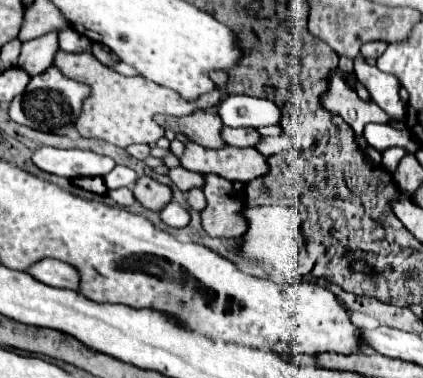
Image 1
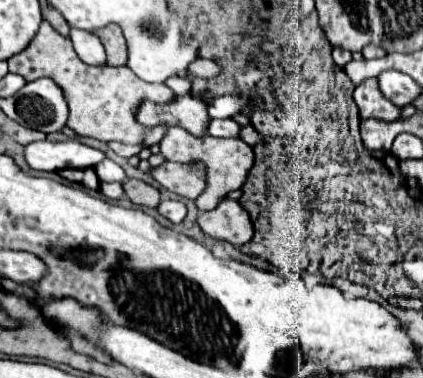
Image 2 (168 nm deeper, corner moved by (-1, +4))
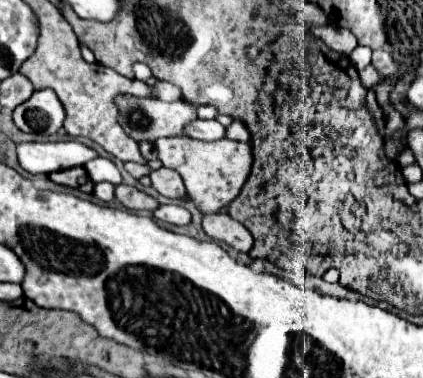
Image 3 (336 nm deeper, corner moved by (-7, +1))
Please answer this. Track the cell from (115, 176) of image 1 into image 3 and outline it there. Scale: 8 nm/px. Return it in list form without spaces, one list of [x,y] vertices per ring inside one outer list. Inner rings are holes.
[[[96,157],[92,161],[88,161],[88,165],[84,165],[88,177],[92,179],[92,183],[100,183],[100,181],[108,181],[112,185],[120,185],[122,177],[120,171],[116,169],[116,165],[110,159],[104,157]]]

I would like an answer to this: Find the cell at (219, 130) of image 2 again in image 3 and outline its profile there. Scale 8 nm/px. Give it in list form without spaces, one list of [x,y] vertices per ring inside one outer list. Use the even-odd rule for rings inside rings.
[[[198,119],[184,129],[184,135],[200,141],[216,141],[224,137],[224,127],[216,119]]]

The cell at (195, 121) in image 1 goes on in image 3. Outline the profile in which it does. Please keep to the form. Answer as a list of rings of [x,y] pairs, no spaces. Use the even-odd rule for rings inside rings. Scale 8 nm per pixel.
[[[120,95],[120,97],[116,97],[116,107],[118,107],[120,127],[128,133],[128,137],[132,137],[138,143],[142,143],[142,141],[152,143],[158,137],[184,135],[184,125],[188,125],[190,121],[196,119],[194,105],[184,99],[166,103],[166,101],[158,101],[158,99],[150,99],[150,97],[142,99],[142,97],[134,97],[134,95]]]

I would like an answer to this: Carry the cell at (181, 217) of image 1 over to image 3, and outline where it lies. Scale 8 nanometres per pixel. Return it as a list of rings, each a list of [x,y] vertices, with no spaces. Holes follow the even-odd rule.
[[[162,205],[154,211],[154,219],[172,223],[172,225],[188,225],[190,223],[190,211],[182,205]]]

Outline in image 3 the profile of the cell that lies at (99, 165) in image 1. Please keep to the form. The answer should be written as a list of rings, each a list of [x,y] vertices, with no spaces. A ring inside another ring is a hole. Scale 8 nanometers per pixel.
[[[78,141],[56,143],[18,143],[18,161],[28,173],[52,173],[70,167],[80,167],[96,157],[96,151]]]

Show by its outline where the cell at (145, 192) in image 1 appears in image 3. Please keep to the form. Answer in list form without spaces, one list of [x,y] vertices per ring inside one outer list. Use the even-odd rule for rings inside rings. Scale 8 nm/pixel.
[[[118,185],[116,187],[116,201],[122,203],[126,209],[146,209],[146,211],[154,211],[158,207],[158,201],[142,191],[138,191],[136,187],[130,185]]]

